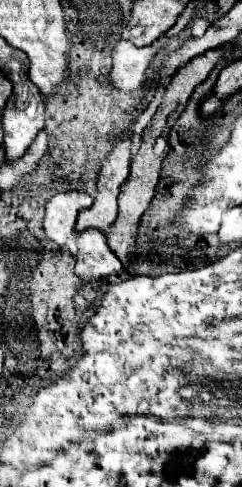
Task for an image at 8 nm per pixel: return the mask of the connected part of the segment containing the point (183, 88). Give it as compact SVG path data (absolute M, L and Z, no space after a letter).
M218 47L214 51L208 51L204 55L198 55L194 59L190 59L186 65L182 65L174 77L170 79L170 85L166 87L166 93L164 93L164 99L158 107L158 111L154 113L150 125L144 129L142 133L142 145L140 145L140 151L136 153L136 157L132 159L132 165L130 165L130 177L128 181L122 185L122 193L120 193L120 199L118 199L118 205L120 205L120 215L114 223L114 227L110 227L106 239L108 239L108 245L110 249L118 255L118 259L122 261L124 269L128 269L130 265L130 253L136 249L136 235L138 235L138 227L140 227L140 219L144 215L144 211L148 209L152 197L154 197L154 189L158 185L158 177L160 177L160 167L162 167L162 161L168 153L168 133L172 129L172 125L176 123L176 119L180 117L180 113L184 111L186 107L186 101L188 97L192 95L194 87L198 83L202 83L210 71L216 67L216 63L224 57L224 49Z

